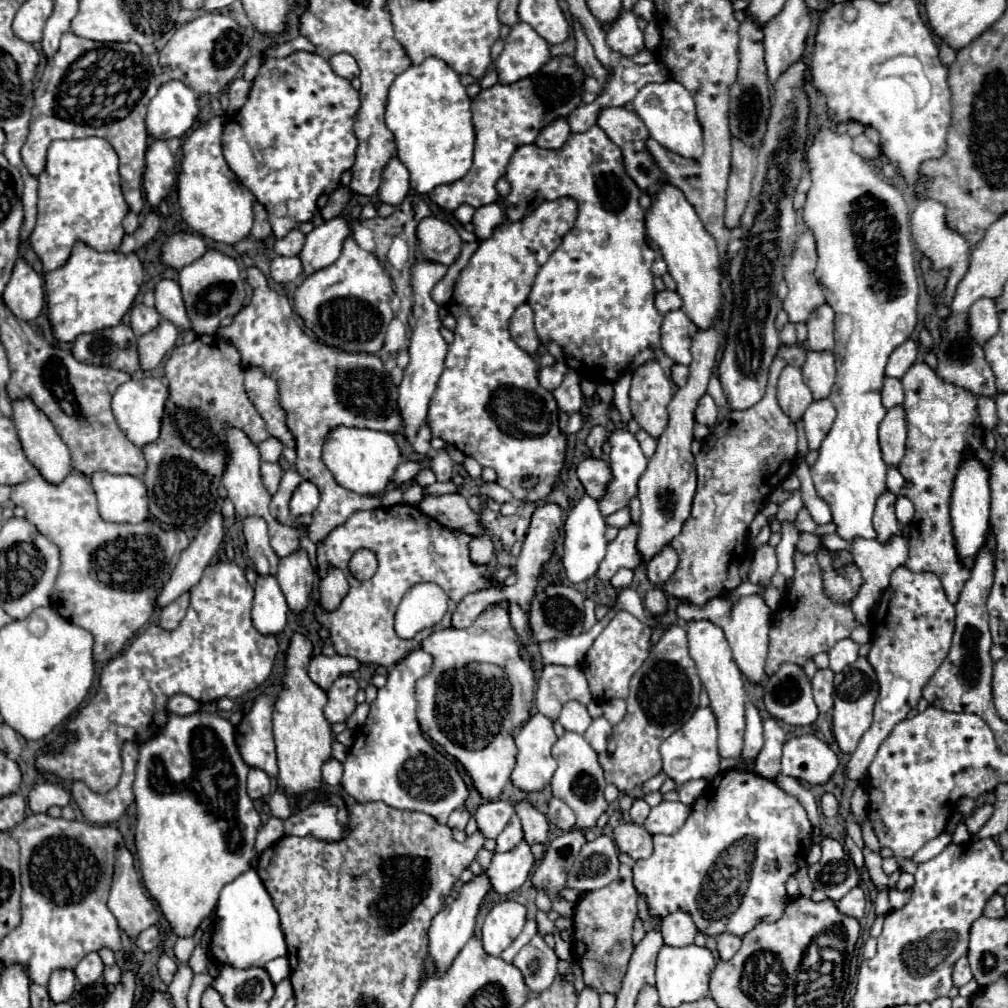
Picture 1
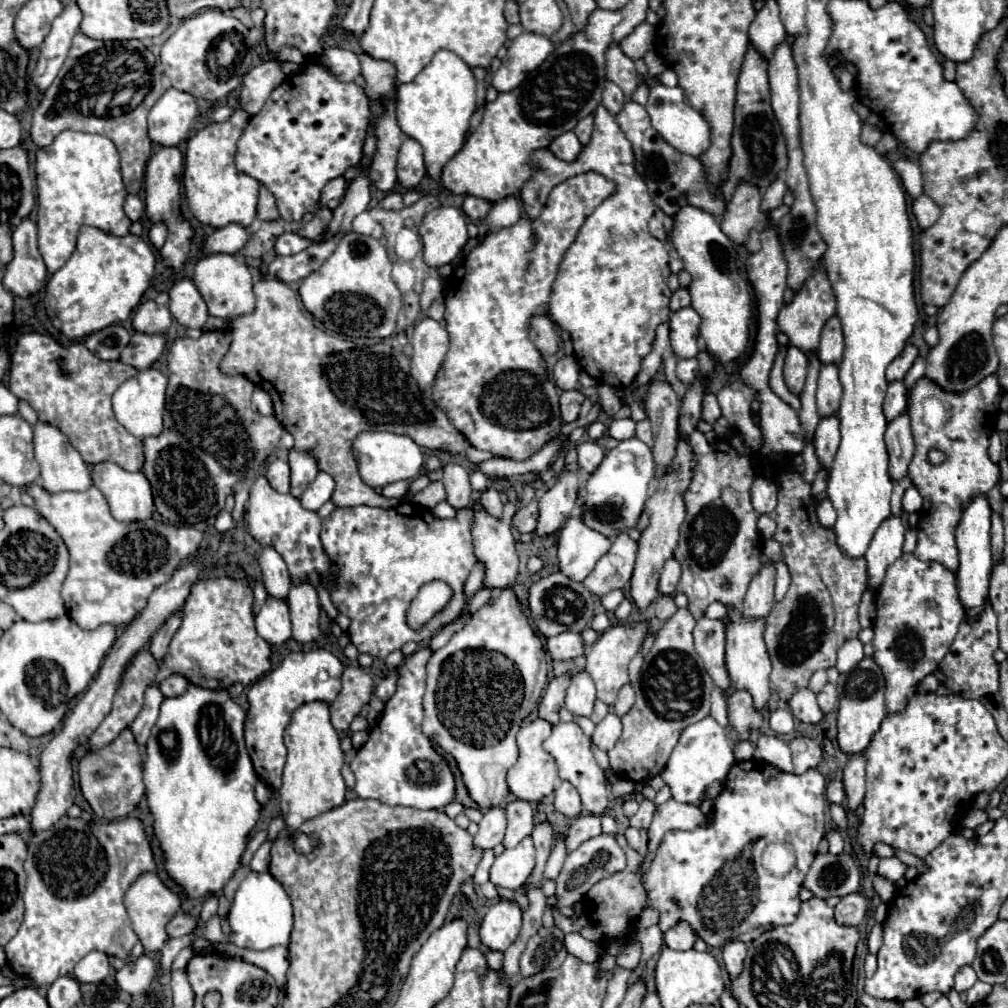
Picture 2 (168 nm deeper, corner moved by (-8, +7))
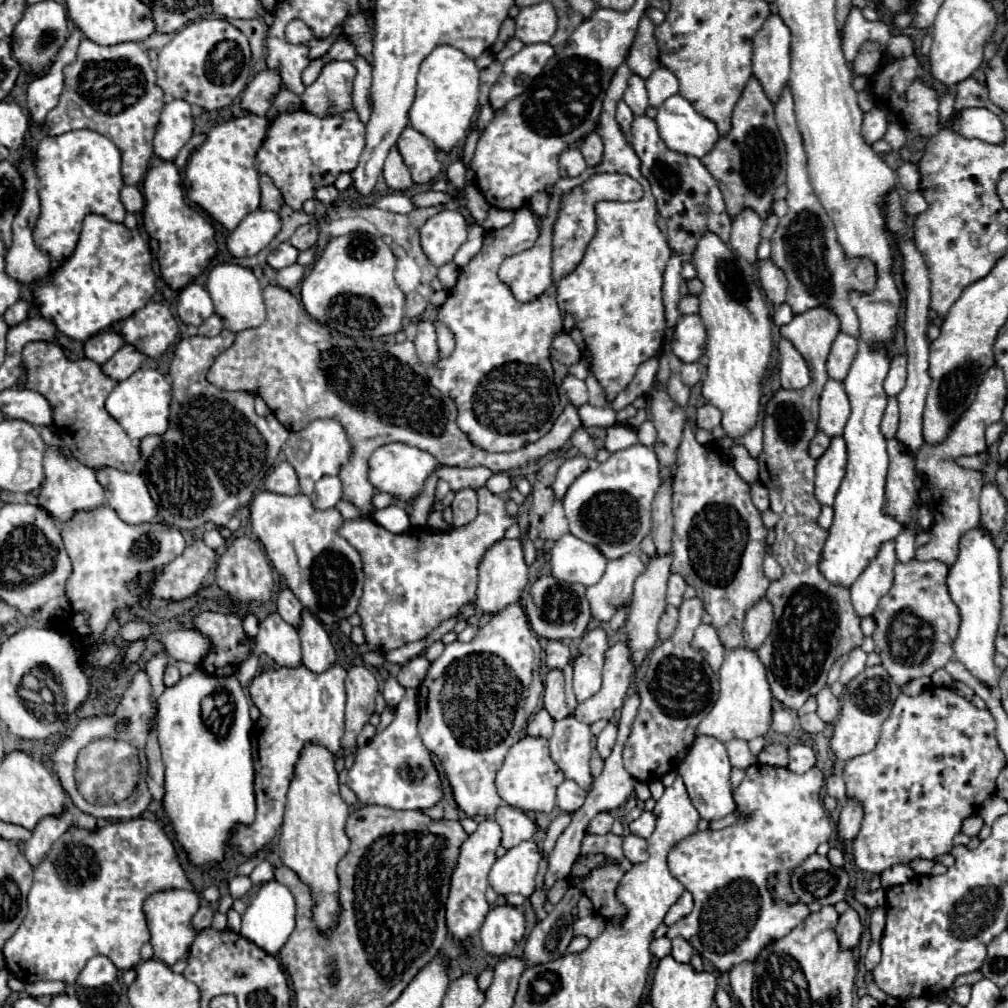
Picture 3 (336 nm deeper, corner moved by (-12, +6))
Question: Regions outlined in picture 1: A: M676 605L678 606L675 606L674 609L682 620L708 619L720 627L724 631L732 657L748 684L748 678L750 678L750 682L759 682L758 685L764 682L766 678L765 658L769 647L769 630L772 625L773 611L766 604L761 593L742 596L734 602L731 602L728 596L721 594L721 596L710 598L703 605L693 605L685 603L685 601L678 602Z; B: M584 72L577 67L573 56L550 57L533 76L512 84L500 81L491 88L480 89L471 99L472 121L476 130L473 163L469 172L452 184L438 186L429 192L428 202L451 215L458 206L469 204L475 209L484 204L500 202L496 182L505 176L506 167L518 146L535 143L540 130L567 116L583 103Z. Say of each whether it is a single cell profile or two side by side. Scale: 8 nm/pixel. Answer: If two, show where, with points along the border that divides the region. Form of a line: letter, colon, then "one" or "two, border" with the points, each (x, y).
A: one
B: one

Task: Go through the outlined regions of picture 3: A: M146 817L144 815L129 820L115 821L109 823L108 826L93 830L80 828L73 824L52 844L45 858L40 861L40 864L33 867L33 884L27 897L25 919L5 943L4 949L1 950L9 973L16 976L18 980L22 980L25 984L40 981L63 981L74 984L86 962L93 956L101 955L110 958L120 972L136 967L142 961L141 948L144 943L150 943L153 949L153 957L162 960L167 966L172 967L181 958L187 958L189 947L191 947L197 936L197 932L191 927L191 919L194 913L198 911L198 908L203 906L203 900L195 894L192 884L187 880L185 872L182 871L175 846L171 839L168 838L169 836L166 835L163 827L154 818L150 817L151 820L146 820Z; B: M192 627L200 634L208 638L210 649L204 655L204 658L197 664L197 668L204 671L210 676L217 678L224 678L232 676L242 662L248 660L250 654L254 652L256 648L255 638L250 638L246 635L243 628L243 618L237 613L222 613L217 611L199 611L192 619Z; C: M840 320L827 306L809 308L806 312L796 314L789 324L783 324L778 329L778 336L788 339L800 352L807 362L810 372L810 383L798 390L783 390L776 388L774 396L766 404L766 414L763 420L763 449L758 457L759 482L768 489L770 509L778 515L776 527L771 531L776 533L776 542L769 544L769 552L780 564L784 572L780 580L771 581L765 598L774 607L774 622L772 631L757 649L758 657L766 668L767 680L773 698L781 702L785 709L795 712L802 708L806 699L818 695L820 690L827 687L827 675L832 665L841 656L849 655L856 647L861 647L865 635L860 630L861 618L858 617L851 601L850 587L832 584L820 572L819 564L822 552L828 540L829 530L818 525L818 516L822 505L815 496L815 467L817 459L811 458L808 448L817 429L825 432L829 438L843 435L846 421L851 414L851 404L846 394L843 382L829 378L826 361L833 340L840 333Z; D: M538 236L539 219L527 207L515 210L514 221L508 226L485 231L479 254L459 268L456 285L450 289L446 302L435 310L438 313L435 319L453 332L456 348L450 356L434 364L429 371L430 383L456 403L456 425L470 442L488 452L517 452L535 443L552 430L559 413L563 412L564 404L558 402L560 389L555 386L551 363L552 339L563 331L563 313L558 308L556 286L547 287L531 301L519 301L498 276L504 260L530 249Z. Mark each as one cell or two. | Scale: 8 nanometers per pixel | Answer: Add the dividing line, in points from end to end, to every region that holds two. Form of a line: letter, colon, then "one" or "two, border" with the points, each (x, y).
A: two, border (192, 889), (178, 887), (160, 888), (152, 892), (142, 902), (149, 942)
B: one
C: two, border (829, 378), (823, 385), (818, 398), (818, 418), (816, 424), (818, 428)
D: one

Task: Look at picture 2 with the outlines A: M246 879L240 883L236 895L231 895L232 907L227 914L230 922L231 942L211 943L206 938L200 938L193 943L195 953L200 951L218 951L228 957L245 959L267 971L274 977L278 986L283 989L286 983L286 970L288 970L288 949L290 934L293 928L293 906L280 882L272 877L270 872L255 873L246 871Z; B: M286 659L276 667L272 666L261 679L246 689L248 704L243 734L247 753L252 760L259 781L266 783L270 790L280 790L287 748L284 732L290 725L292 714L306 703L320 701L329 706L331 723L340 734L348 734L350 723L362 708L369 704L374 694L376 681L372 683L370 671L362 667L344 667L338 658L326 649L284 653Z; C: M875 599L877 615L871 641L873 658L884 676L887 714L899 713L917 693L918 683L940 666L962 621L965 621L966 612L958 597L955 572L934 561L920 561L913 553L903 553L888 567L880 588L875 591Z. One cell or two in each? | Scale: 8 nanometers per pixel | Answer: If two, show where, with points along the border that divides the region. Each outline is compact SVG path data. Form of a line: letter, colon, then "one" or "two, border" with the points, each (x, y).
A: two, border (230, 942), (240, 947), (258, 950), (277, 945), (286, 946)
B: two, border (345, 667), (340, 677), (340, 690), (328, 705)
C: one

